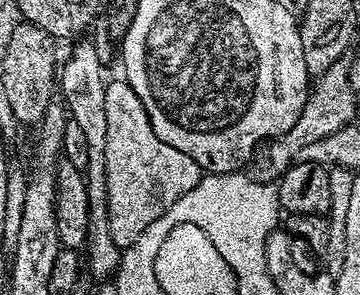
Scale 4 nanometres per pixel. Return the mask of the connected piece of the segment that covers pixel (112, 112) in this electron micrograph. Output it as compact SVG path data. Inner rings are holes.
M126 79L108 80L105 95L105 119L109 122L109 131L105 138L105 165L107 171L107 206L109 207L109 229L113 231L113 241L120 251L128 249L157 218L162 217L185 191L193 191L201 176L199 164L185 151L177 151L177 147L169 147L165 139L157 139L157 131L153 131L153 123L147 114L147 108L137 99L137 91Z

